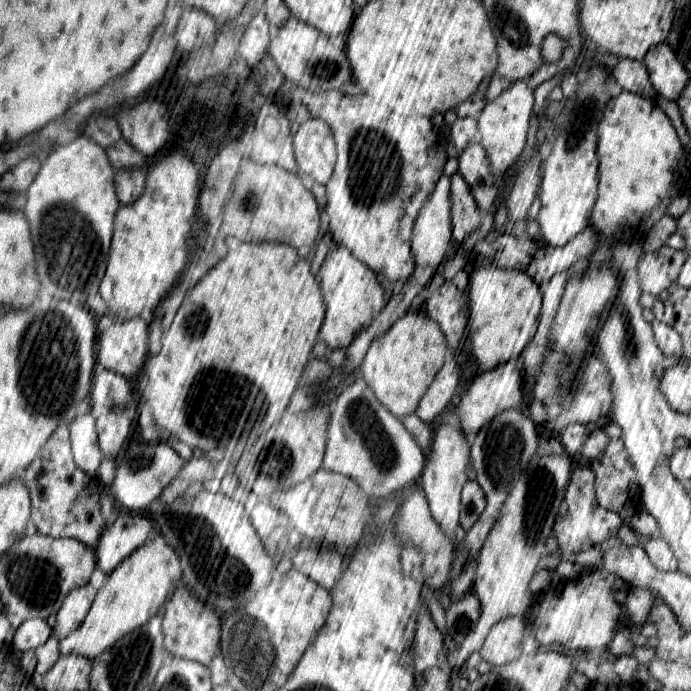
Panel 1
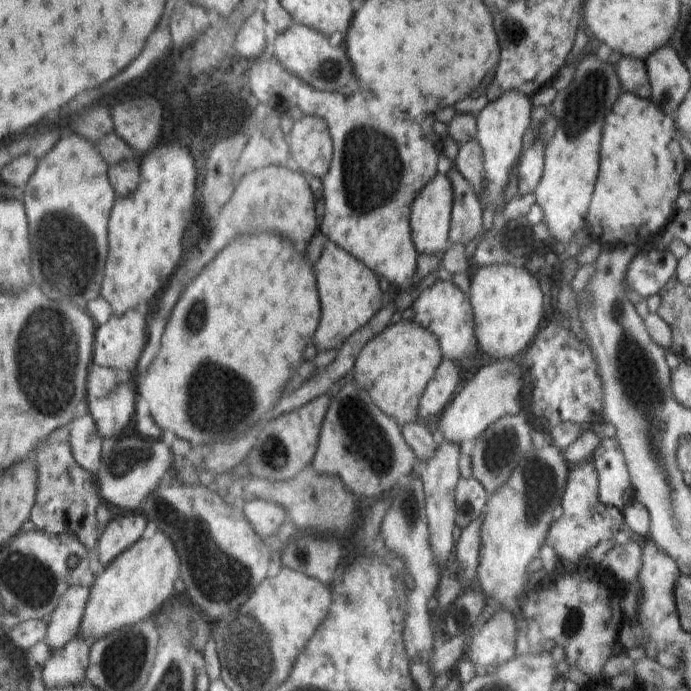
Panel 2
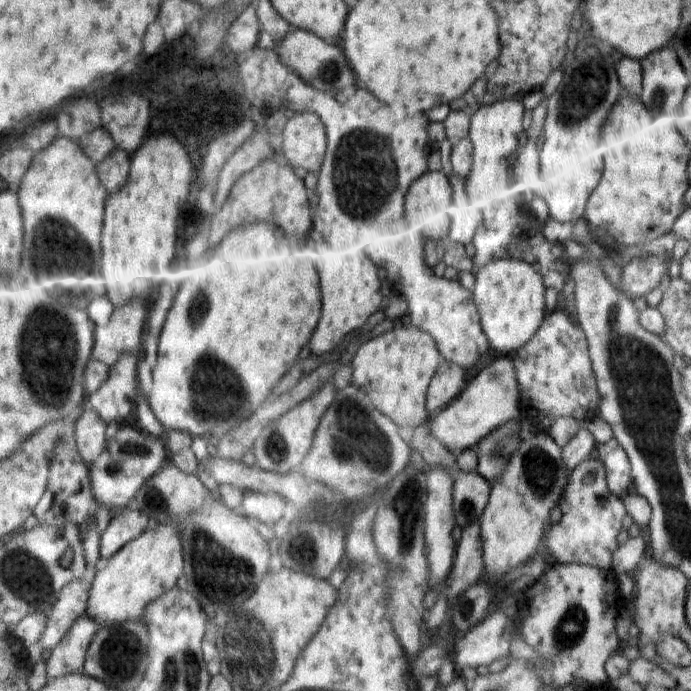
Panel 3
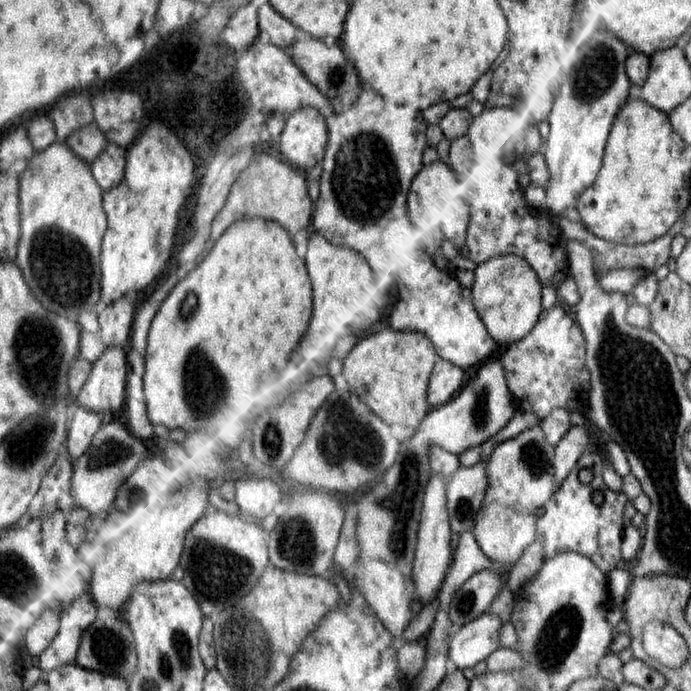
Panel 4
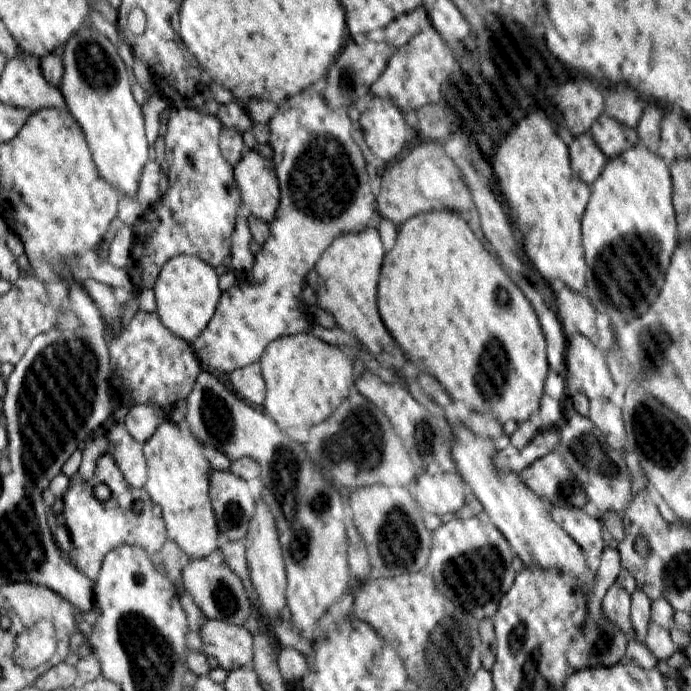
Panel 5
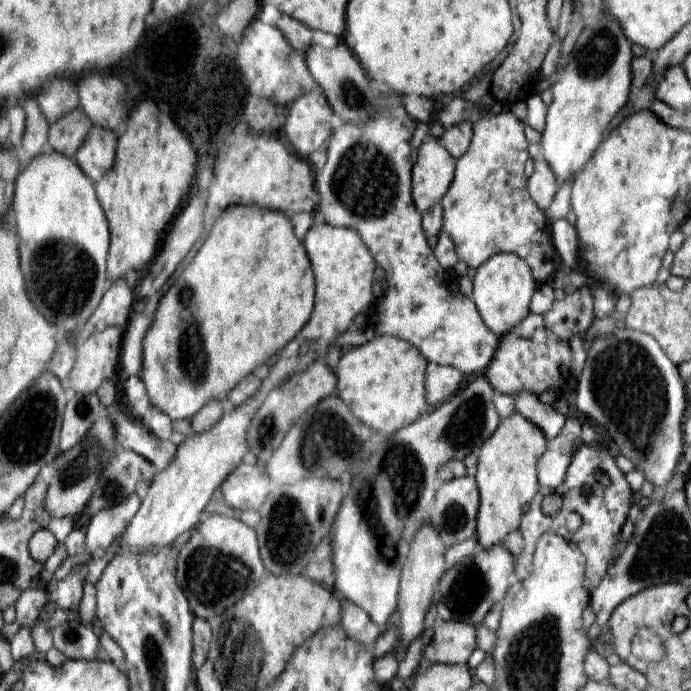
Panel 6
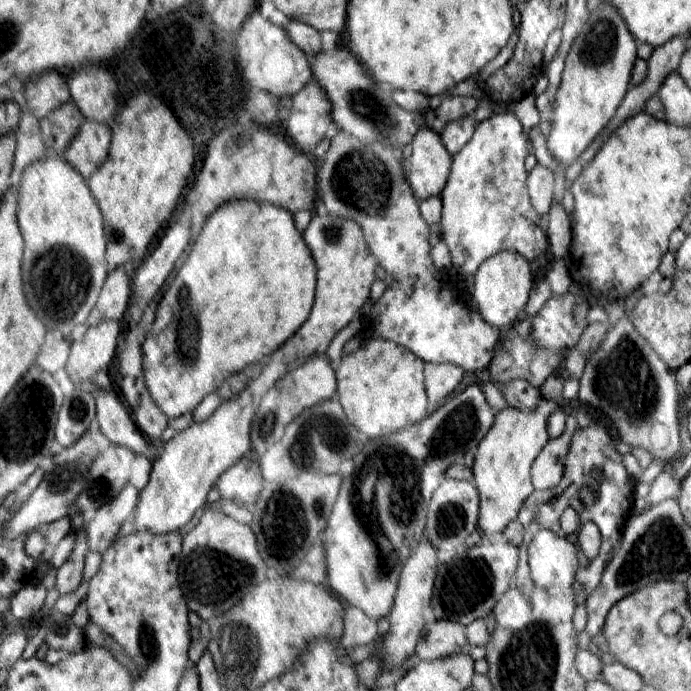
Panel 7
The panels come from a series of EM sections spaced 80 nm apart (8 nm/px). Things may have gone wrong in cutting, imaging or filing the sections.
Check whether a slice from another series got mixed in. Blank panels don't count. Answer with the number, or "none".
none

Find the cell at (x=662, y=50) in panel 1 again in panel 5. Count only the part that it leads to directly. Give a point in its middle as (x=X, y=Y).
(x=21, y=85)

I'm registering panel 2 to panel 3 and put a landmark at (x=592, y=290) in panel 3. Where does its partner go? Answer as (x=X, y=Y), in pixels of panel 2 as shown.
(x=588, y=291)

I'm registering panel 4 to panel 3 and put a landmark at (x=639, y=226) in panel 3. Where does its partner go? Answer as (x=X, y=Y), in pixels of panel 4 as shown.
(x=638, y=224)

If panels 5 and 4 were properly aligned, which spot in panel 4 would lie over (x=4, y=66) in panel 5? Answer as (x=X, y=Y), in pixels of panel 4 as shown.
(x=689, y=63)

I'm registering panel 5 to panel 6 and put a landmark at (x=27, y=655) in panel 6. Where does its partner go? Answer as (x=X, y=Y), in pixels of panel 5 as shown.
(x=663, y=655)

